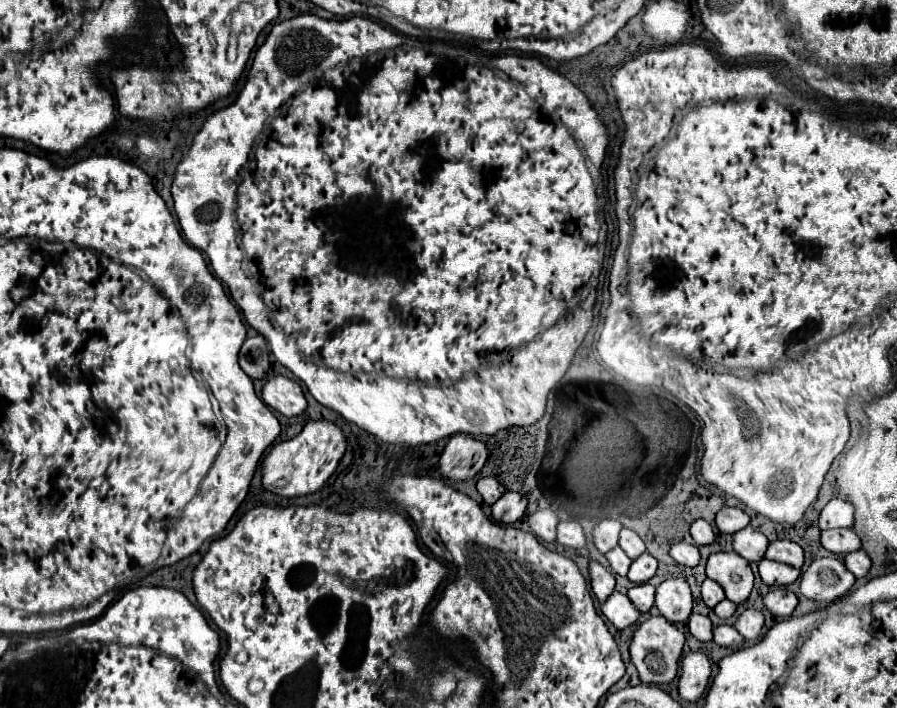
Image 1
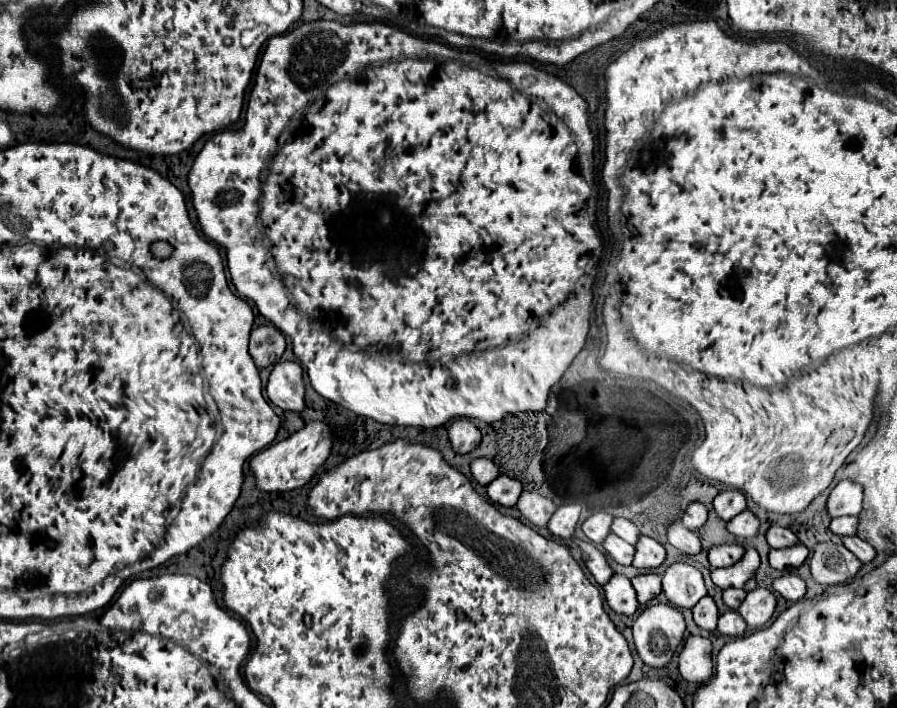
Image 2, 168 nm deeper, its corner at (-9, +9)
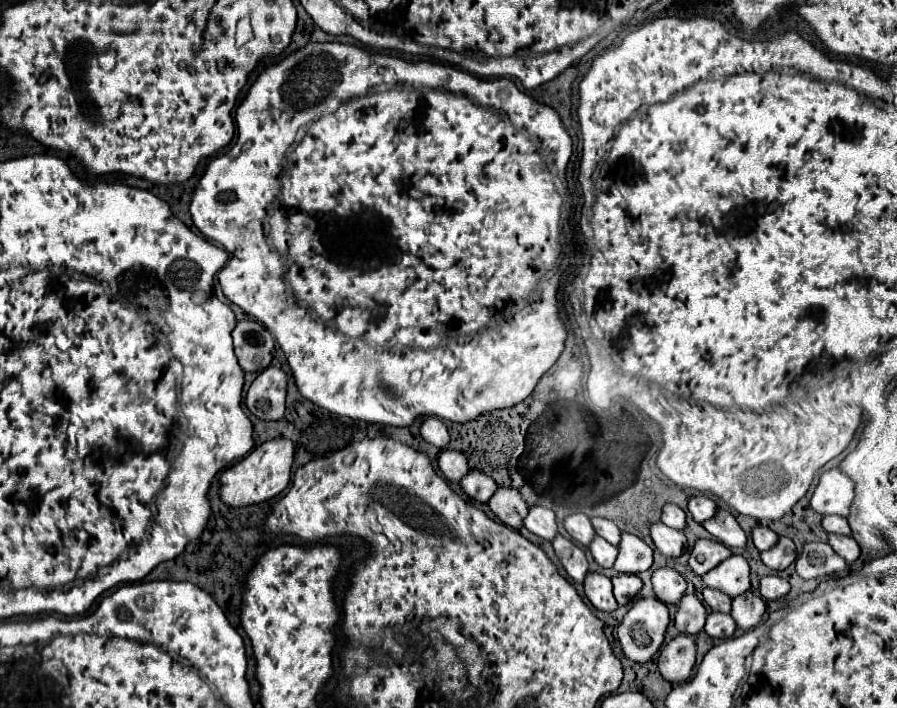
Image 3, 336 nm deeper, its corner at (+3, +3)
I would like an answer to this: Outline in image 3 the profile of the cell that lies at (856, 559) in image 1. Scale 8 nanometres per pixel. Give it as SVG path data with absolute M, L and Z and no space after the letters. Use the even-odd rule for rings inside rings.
M828 535L828 543L830 547L842 557L846 559L846 563L854 563L860 555L858 543L852 537L842 537L842 535Z

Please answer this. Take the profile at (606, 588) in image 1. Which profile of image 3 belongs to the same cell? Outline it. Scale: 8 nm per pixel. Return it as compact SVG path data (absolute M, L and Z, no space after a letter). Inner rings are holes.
M556 535L556 539L552 541L552 545L554 545L554 551L556 551L556 555L558 555L564 571L574 581L582 583L584 577L586 577L586 573L588 573L588 561L586 561L584 551L578 545L574 545L570 539L562 537L562 535Z

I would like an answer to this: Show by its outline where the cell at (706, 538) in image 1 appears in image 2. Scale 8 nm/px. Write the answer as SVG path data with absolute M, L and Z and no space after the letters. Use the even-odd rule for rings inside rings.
M690 503L682 515L682 523L690 529L690 531L696 531L698 527L702 527L702 523L706 521L708 517L708 511L702 503Z

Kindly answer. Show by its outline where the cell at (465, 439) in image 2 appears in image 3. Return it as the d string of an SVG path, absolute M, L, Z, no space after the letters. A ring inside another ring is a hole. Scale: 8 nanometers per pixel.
M428 417L428 419L422 423L420 433L422 433L422 437L424 437L428 443L432 443L432 445L436 445L436 447L440 447L440 449L444 449L444 447L450 443L448 427L446 427L440 419L436 419L436 417Z

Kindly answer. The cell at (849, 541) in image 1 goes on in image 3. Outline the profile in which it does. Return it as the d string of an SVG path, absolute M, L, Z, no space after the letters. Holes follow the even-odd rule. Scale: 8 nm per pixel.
M828 515L822 519L822 529L830 535L850 535L850 527L848 527L848 521L844 517L838 517L838 515Z

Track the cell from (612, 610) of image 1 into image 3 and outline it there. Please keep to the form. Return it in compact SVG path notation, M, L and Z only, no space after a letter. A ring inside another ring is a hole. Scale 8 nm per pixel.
M588 573L584 581L584 595L598 611L614 611L618 603L612 595L612 581L600 573Z

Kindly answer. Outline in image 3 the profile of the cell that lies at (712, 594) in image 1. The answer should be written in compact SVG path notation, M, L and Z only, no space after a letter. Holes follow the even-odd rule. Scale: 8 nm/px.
M732 555L704 577L706 587L718 589L730 597L744 593L750 587L750 567L742 555Z

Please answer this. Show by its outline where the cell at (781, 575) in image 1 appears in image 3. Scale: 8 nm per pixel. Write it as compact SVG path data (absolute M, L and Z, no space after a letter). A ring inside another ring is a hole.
M780 537L778 543L772 549L760 553L760 557L762 557L762 563L772 571L784 571L790 563L794 563L796 547L788 537Z

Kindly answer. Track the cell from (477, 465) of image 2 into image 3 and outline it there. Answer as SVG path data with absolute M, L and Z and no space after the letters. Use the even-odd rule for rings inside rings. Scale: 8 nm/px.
M444 451L438 459L438 465L440 465L440 471L446 475L446 479L456 483L460 483L462 477L466 477L466 473L470 471L466 457L460 451Z

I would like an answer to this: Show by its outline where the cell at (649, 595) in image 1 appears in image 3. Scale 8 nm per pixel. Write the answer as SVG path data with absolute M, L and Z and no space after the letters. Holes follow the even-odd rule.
M618 575L612 579L612 583L614 583L614 597L618 605L630 603L642 589L642 581L636 575Z

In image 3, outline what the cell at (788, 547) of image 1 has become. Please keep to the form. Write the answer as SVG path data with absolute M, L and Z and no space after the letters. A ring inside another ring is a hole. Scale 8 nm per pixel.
M754 527L752 529L752 541L754 541L758 551L766 551L778 541L778 535L768 527Z

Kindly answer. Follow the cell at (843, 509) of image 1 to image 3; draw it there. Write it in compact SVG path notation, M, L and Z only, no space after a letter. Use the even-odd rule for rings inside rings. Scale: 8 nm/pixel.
M830 469L820 477L820 483L810 499L812 509L820 515L848 517L848 509L854 497L854 483L838 469Z

